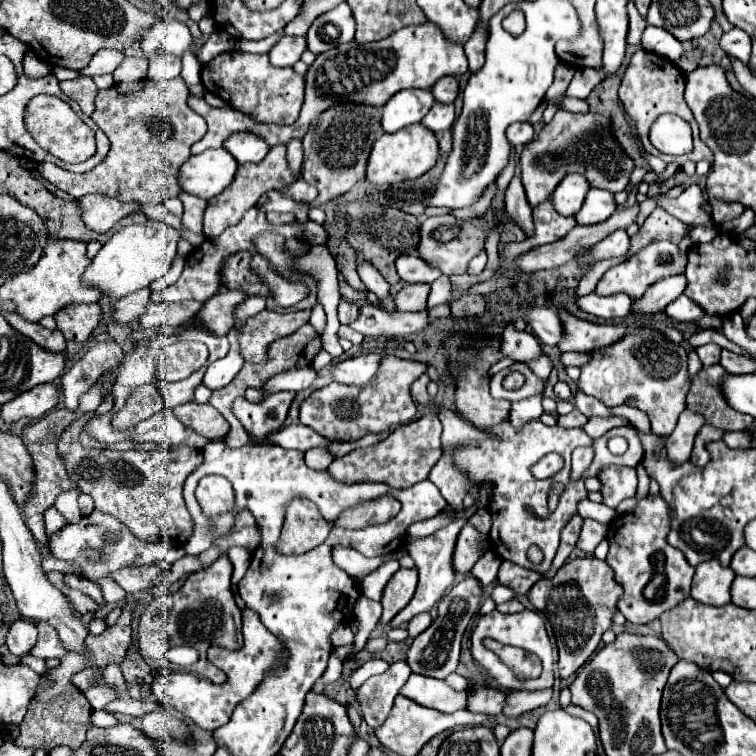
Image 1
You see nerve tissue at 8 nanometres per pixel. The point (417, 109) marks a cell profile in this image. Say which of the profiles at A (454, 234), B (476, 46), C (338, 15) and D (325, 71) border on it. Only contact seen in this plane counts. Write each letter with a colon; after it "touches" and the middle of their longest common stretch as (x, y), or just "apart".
A: apart
B: apart
C: apart
D: touches (403, 89)

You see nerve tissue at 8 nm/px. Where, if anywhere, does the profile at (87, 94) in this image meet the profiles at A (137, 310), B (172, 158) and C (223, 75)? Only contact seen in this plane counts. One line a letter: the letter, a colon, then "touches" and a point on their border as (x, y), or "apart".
A: apart
B: touches (94, 103)
C: apart

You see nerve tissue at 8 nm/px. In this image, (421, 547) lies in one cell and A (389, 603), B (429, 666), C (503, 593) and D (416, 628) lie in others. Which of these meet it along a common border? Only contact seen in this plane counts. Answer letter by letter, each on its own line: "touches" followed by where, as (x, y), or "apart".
A: touches (410, 599)
B: touches (446, 592)
C: apart
D: touches (415, 616)

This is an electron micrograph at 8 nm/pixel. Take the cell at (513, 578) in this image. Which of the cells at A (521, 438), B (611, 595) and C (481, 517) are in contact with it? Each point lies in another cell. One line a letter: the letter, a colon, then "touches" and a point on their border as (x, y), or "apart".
A: touches (522, 565)
B: touches (531, 586)
C: apart

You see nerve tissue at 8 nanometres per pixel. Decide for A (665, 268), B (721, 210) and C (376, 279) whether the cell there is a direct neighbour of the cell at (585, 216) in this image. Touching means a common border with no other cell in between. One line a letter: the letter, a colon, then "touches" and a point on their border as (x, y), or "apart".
A: apart
B: apart
C: apart

